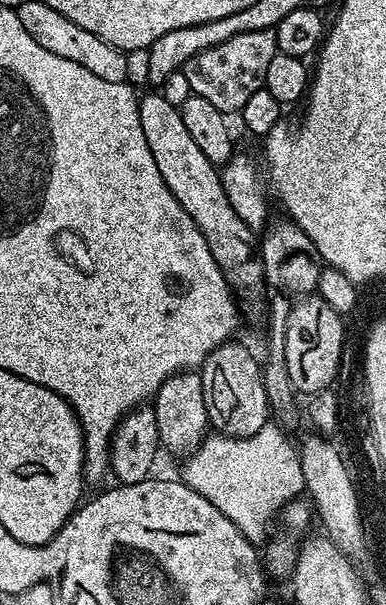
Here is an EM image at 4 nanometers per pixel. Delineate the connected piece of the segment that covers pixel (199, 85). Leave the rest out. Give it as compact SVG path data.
M274 29L245 31L245 35L233 35L233 39L225 39L225 43L217 43L217 47L193 55L193 59L183 64L181 71L185 79L189 79L194 96L209 99L209 103L225 115L238 114L245 107L249 95L263 88L265 70L276 51Z

